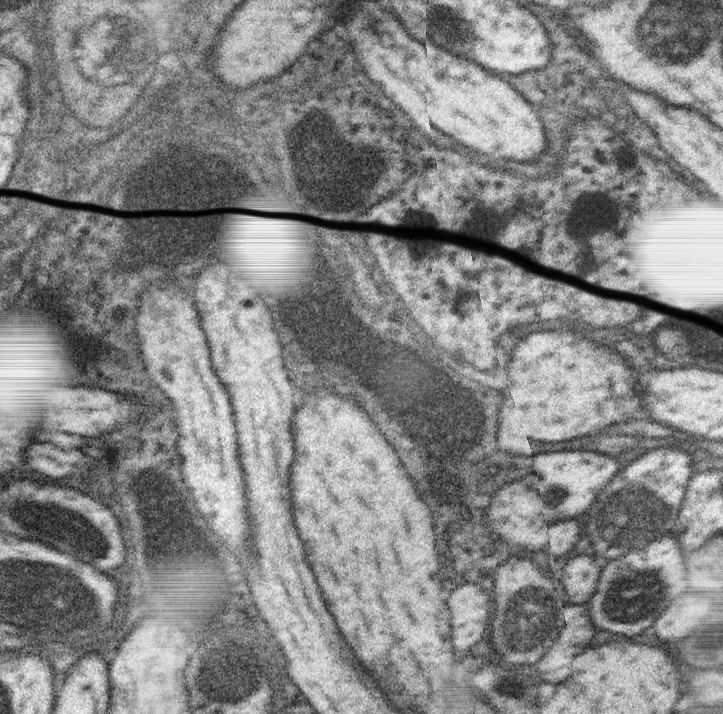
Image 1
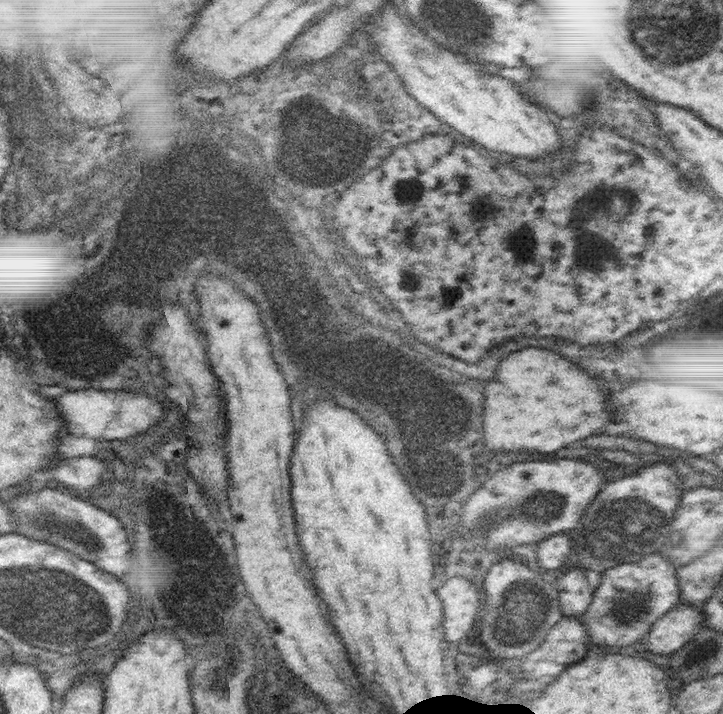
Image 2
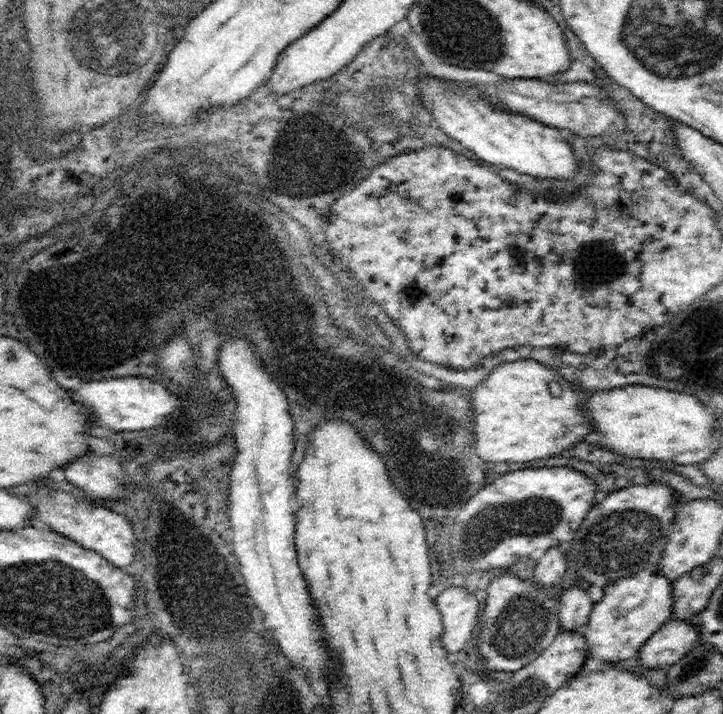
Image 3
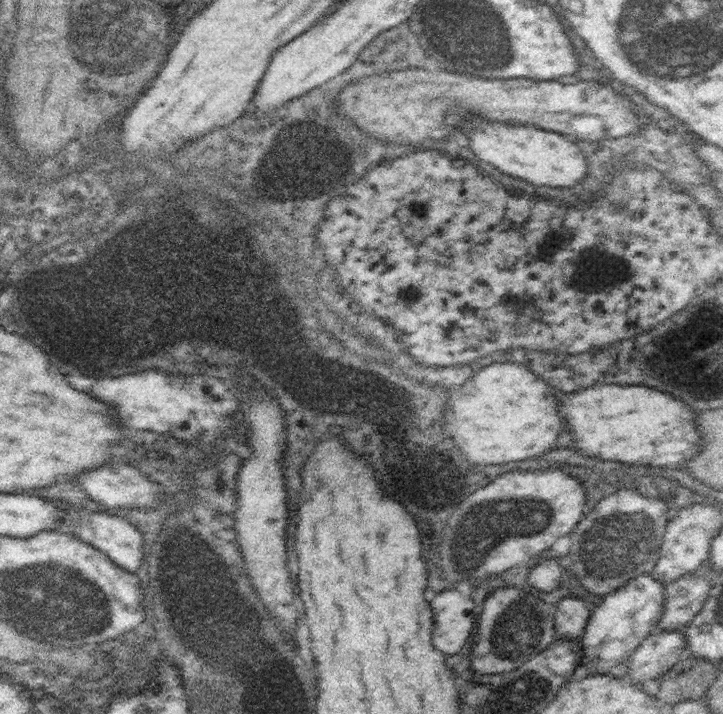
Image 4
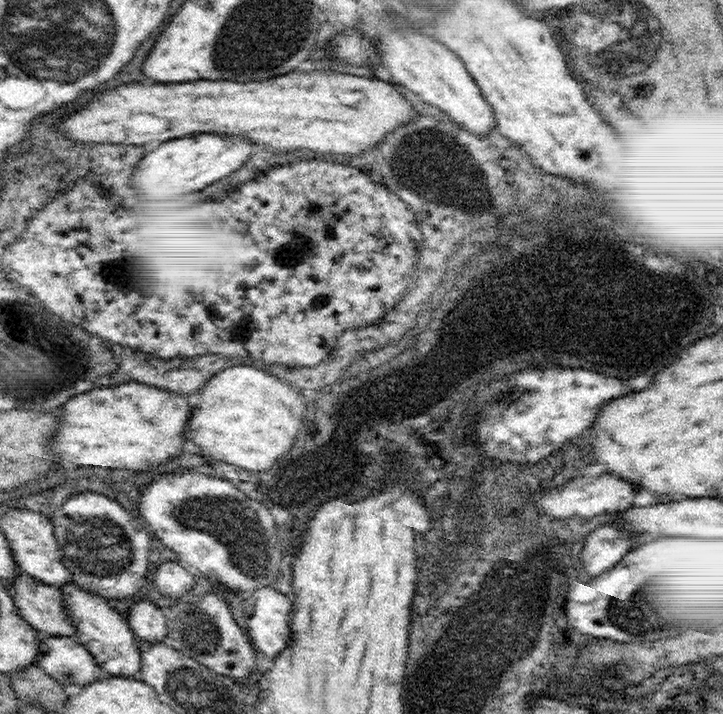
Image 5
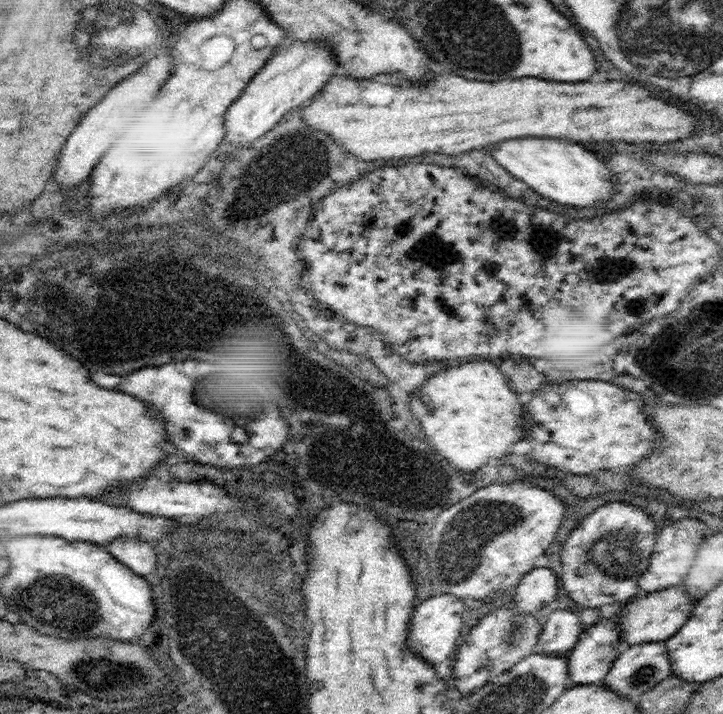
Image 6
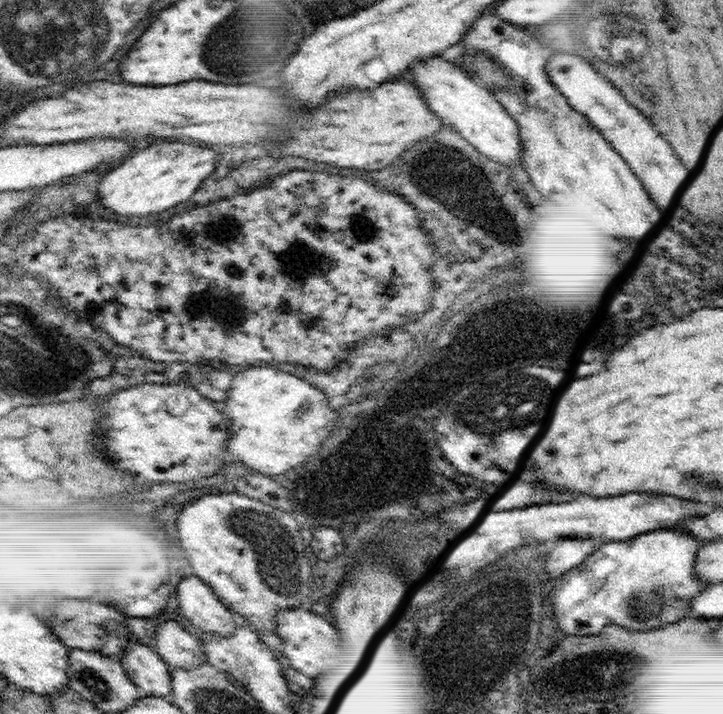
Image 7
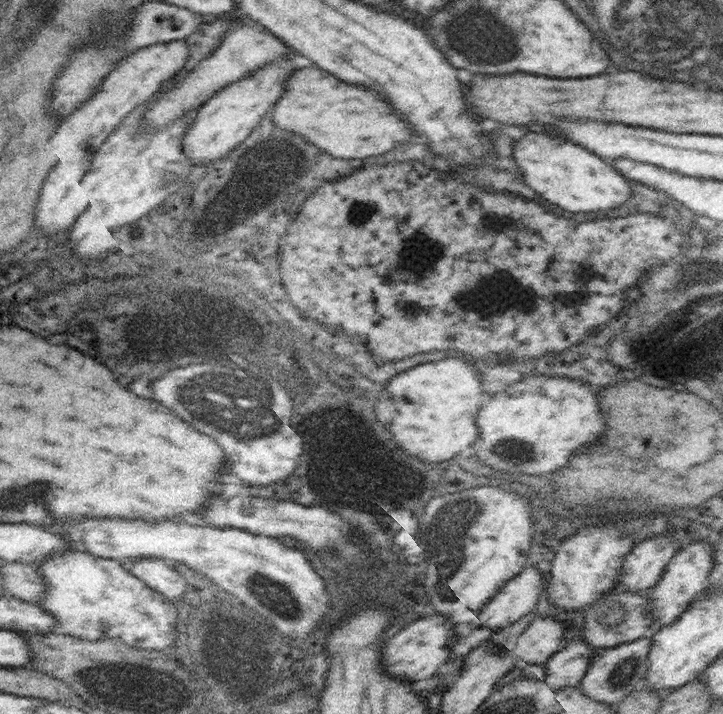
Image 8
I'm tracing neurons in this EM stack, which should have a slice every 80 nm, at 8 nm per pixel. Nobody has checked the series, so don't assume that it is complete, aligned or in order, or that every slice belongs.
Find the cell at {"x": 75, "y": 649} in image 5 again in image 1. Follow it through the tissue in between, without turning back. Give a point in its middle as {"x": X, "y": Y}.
{"x": 685, "y": 615}

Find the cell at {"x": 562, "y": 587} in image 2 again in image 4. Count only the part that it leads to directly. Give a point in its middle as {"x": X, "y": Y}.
{"x": 571, "y": 614}

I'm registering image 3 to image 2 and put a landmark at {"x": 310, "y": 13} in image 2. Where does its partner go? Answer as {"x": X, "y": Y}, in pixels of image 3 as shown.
{"x": 312, "y": 21}

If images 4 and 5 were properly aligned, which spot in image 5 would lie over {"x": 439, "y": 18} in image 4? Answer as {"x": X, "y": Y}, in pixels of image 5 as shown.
{"x": 292, "y": 20}

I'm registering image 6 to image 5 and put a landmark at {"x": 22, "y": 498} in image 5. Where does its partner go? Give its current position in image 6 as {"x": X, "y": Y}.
{"x": 691, "y": 500}

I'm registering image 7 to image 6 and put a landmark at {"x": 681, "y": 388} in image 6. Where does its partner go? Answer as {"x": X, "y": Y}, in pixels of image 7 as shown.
{"x": 44, "y": 390}

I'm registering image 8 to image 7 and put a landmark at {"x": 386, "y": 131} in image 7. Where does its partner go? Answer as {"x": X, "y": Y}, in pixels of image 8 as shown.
{"x": 336, "y": 118}

